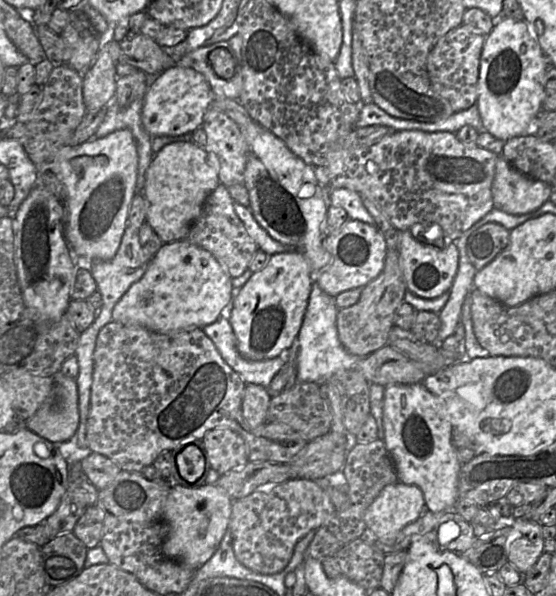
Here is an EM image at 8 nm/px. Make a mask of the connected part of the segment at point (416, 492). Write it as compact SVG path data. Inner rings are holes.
M397 481L382 489L366 510L364 519L382 543L393 546L399 532L416 521L425 510L421 489Z

